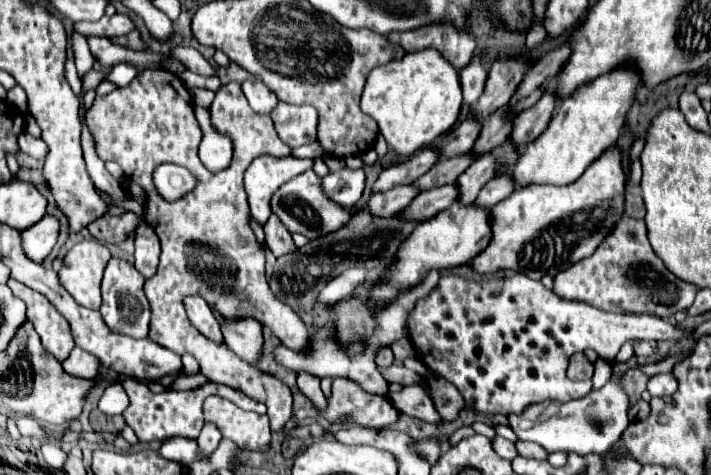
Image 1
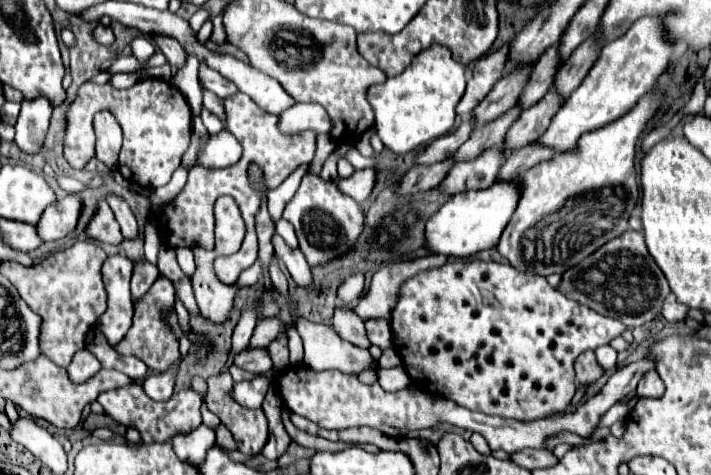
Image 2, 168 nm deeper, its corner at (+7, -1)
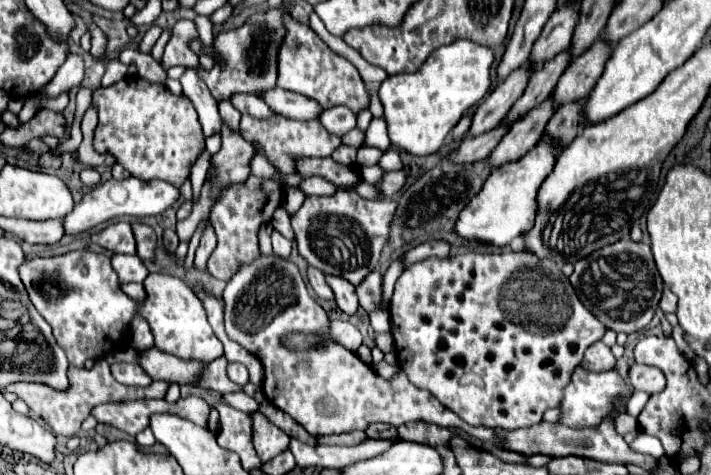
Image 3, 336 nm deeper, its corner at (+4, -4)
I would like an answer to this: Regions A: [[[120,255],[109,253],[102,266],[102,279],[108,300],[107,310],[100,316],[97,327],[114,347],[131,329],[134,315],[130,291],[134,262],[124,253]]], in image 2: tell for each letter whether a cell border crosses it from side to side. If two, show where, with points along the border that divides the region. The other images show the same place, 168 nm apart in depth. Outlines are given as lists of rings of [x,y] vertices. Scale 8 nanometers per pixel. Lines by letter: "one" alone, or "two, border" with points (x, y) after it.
A: one

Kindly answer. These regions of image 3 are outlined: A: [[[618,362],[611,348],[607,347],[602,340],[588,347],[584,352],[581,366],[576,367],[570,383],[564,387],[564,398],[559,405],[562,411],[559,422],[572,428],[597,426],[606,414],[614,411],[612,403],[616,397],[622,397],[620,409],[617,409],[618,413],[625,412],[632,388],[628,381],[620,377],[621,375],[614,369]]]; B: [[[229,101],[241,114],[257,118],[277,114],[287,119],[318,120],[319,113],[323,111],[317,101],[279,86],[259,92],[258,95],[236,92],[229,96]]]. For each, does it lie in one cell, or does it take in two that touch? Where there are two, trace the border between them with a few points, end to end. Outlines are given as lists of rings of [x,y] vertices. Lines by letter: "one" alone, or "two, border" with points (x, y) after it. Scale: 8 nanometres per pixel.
A: two, border (581, 365), (586, 370), (593, 371), (613, 369)
B: two, border (259, 95), (266, 104), (275, 113)

